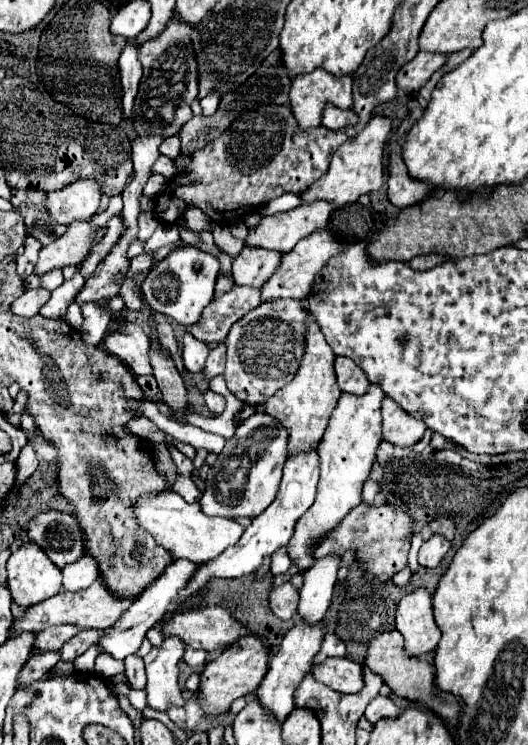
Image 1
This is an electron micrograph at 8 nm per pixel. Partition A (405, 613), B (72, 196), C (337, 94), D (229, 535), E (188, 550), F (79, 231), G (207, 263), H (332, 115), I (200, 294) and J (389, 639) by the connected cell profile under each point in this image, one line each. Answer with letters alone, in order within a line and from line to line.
A
B
C
D E
F
G I
H
J

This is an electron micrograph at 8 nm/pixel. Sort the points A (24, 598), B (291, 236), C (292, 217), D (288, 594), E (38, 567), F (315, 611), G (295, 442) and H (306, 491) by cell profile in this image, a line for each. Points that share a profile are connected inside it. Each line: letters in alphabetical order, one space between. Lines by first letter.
A E
B C
D
F
G
H

